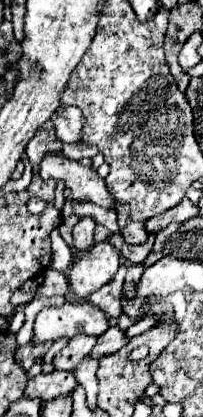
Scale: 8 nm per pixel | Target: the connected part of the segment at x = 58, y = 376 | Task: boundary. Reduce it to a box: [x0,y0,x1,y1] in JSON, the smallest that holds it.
[24,371,76,401]

